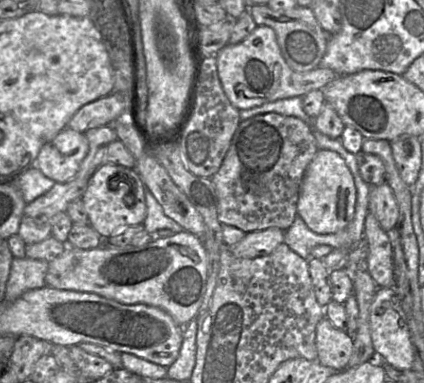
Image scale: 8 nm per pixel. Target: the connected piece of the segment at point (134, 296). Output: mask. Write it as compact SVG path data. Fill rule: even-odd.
M183 230L166 238L154 238L149 243L133 247L101 245L95 249L79 249L67 246L66 250L48 263L45 275L47 286L58 290L95 293L125 305L145 304L167 312L181 327L195 319L200 311L207 279L207 255L201 240Z

